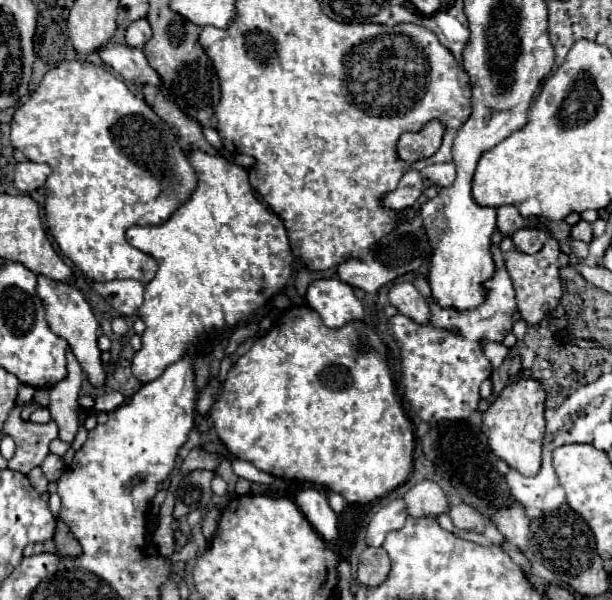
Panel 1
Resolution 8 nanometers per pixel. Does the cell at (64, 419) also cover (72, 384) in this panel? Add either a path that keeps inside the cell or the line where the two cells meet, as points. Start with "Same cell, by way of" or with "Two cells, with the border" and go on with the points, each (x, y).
Same cell, by way of (67, 402)

